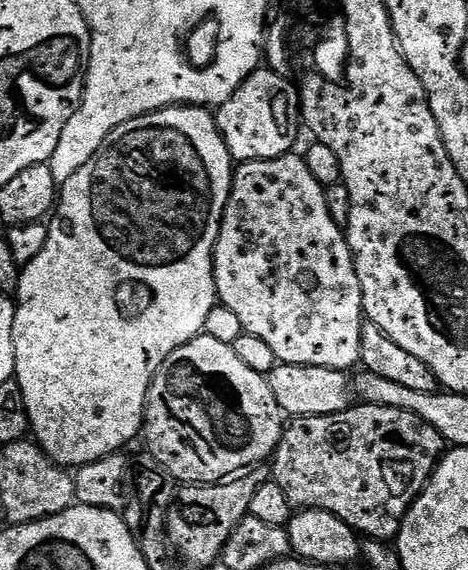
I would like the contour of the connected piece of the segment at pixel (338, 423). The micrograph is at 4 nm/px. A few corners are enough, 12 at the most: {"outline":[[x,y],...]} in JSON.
{"outline":[[402,408],[289,421],[296,508],[392,540],[446,453]]}

